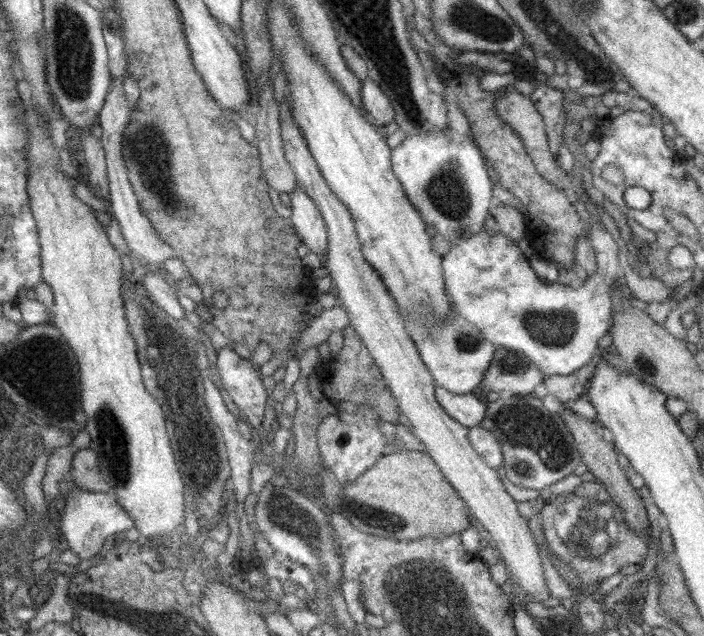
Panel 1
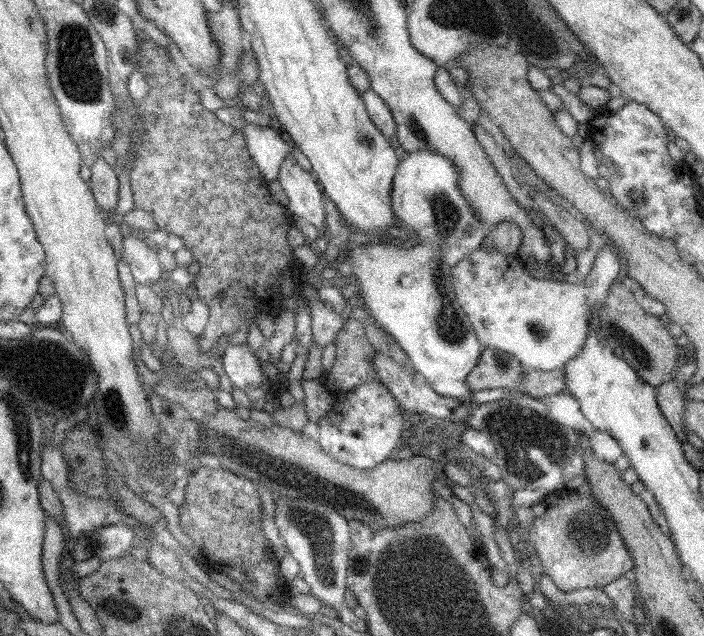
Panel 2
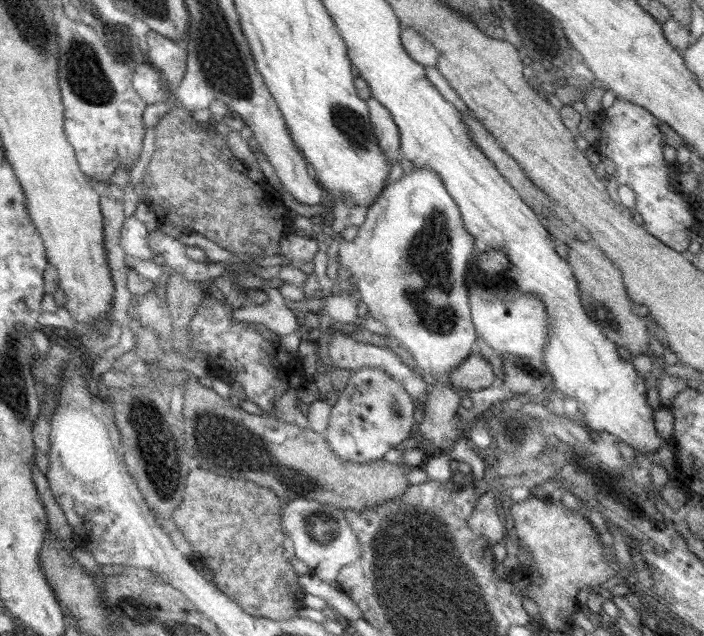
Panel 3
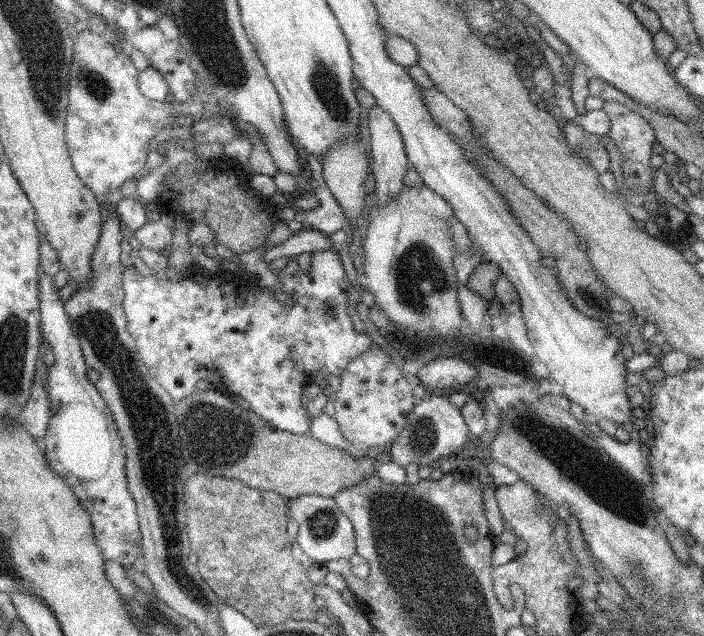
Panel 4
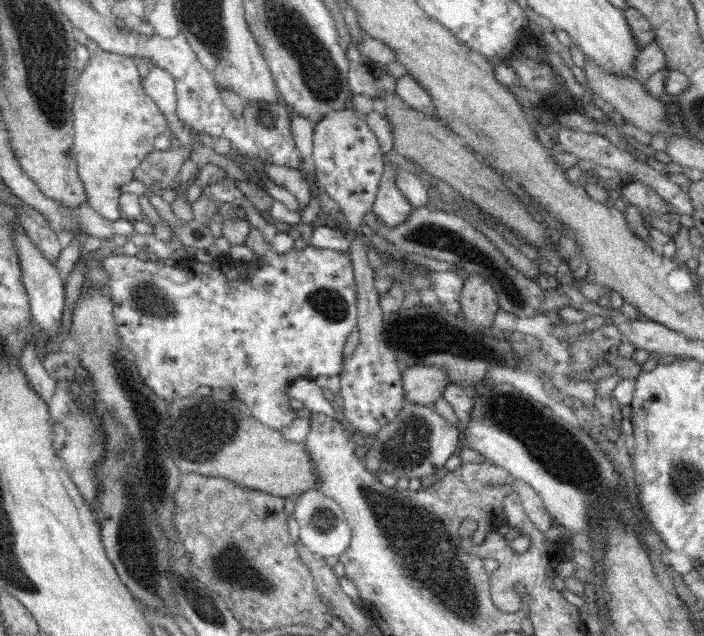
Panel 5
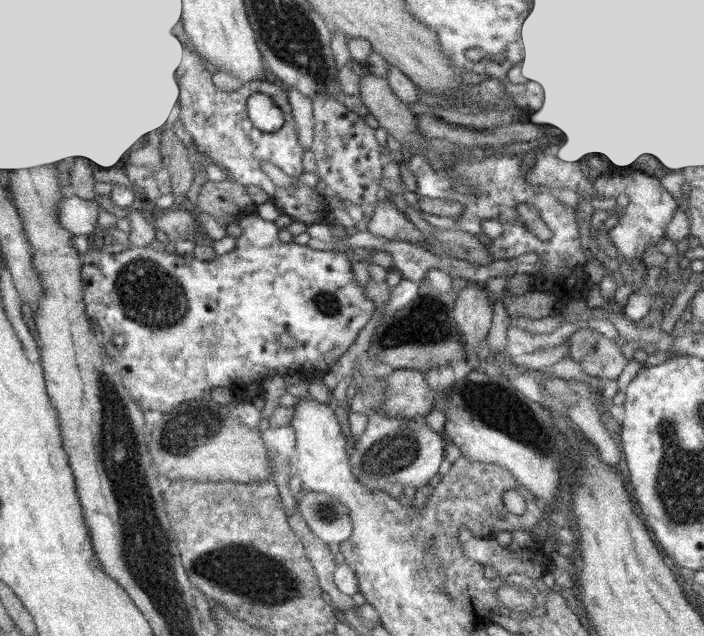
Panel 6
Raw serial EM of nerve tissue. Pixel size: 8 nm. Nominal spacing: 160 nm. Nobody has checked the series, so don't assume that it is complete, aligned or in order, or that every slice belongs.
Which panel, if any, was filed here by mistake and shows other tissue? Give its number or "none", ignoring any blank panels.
none

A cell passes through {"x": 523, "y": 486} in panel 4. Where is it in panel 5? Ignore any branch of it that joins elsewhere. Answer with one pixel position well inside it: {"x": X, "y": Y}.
{"x": 557, "y": 633}

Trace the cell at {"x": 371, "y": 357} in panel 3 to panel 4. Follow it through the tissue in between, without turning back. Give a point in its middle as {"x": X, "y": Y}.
{"x": 220, "y": 330}

